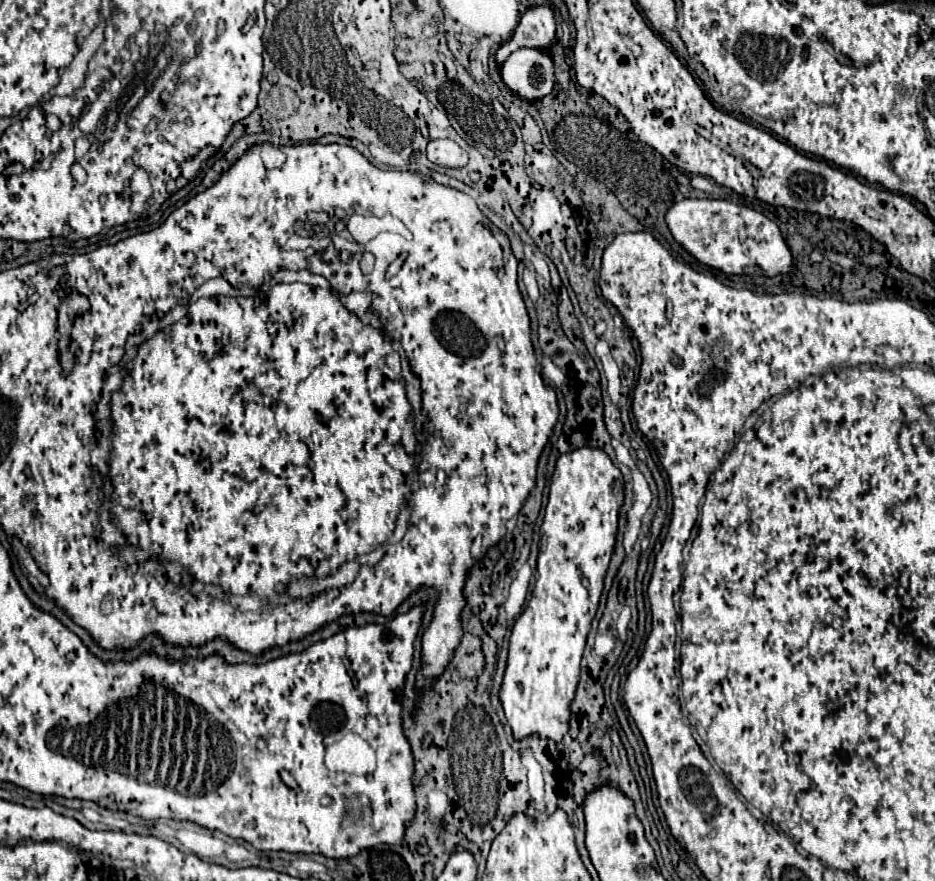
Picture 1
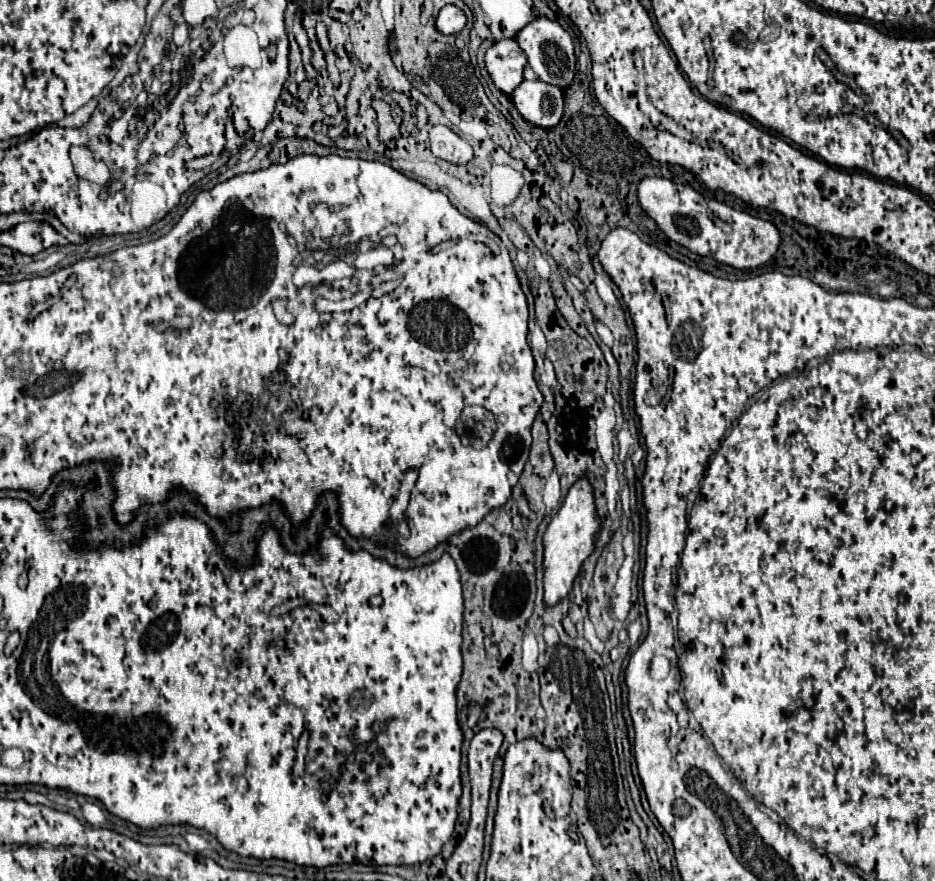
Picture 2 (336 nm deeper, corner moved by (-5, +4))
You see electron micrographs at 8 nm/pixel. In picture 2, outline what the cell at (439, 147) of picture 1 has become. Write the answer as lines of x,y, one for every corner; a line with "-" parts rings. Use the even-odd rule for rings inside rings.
433,126
429,130
431,152
451,164
467,164
473,158
473,148
447,126

